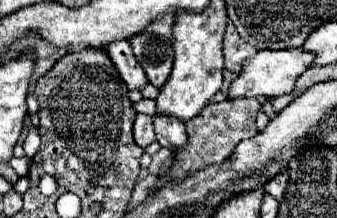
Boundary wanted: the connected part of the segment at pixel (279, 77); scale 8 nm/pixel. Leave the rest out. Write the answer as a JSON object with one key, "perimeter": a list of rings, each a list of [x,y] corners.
{"perimeter":[[[282,49],[282,51],[258,51],[252,59],[244,61],[242,71],[230,83],[228,99],[236,97],[280,97],[294,89],[296,79],[312,65],[312,51],[304,49]]]}

